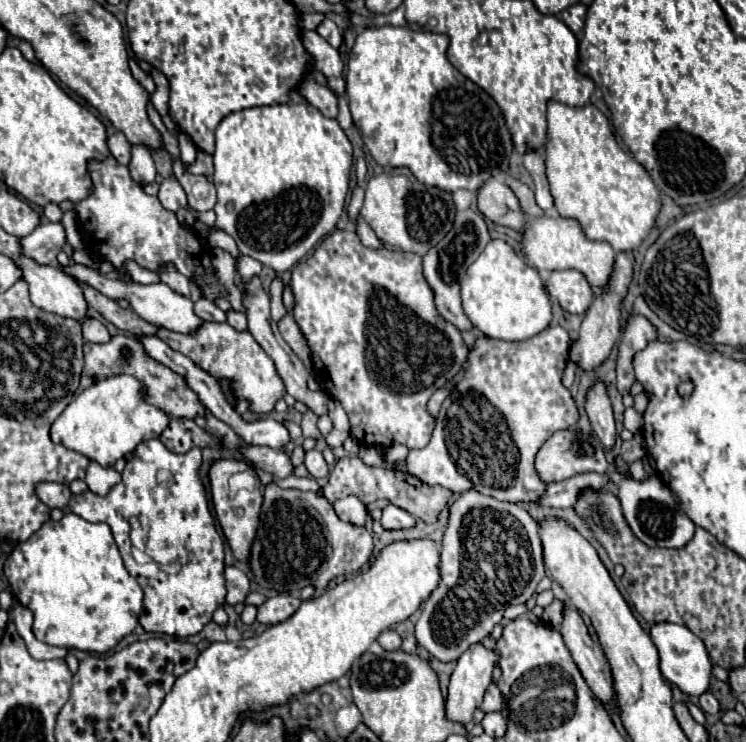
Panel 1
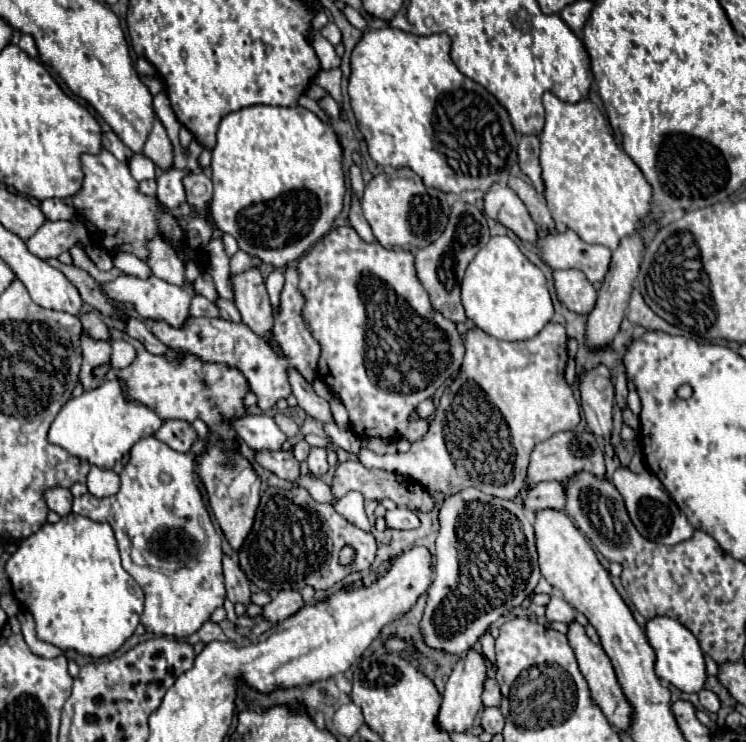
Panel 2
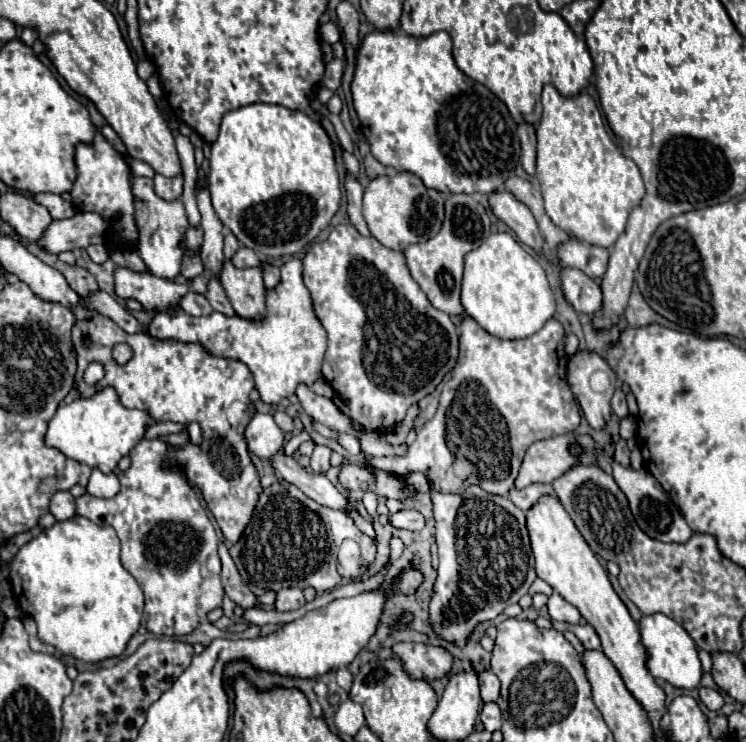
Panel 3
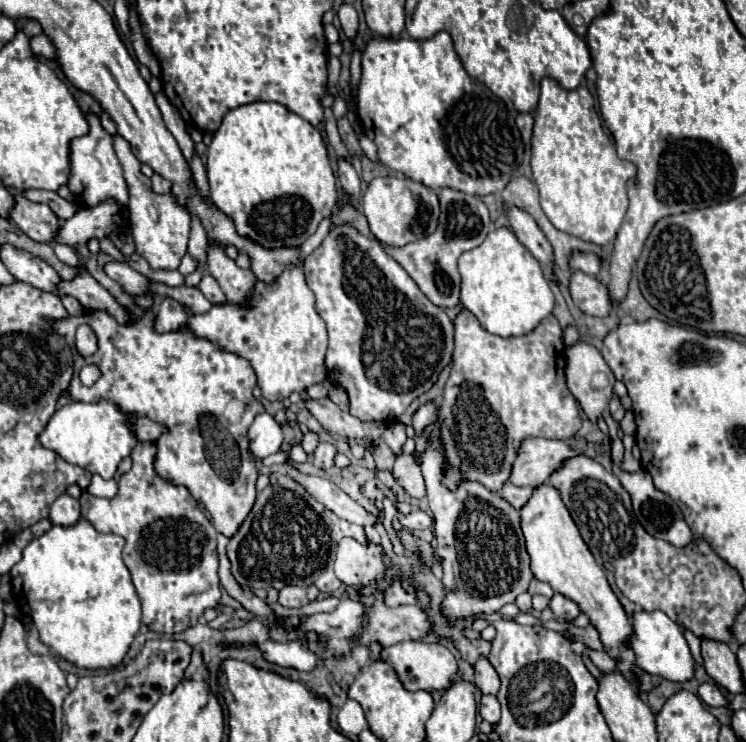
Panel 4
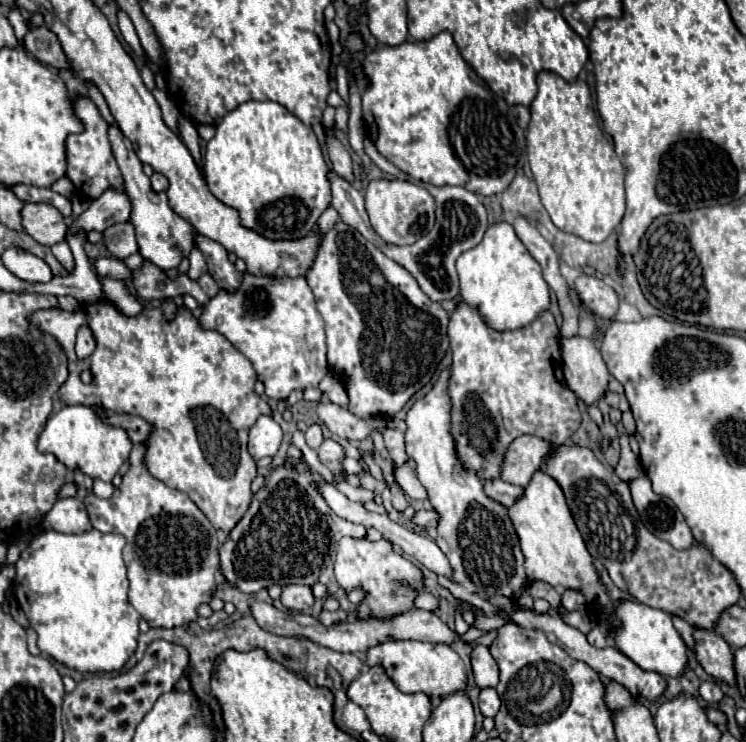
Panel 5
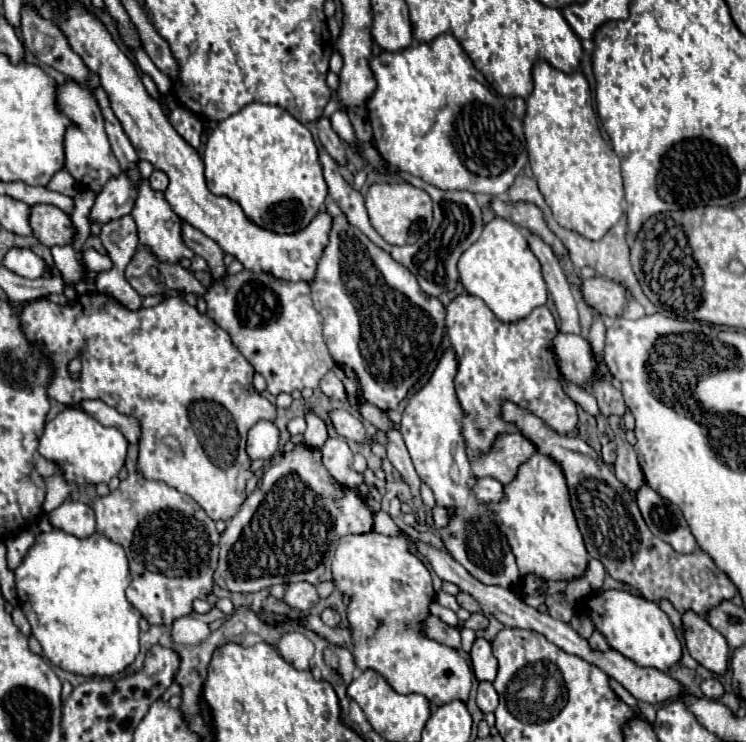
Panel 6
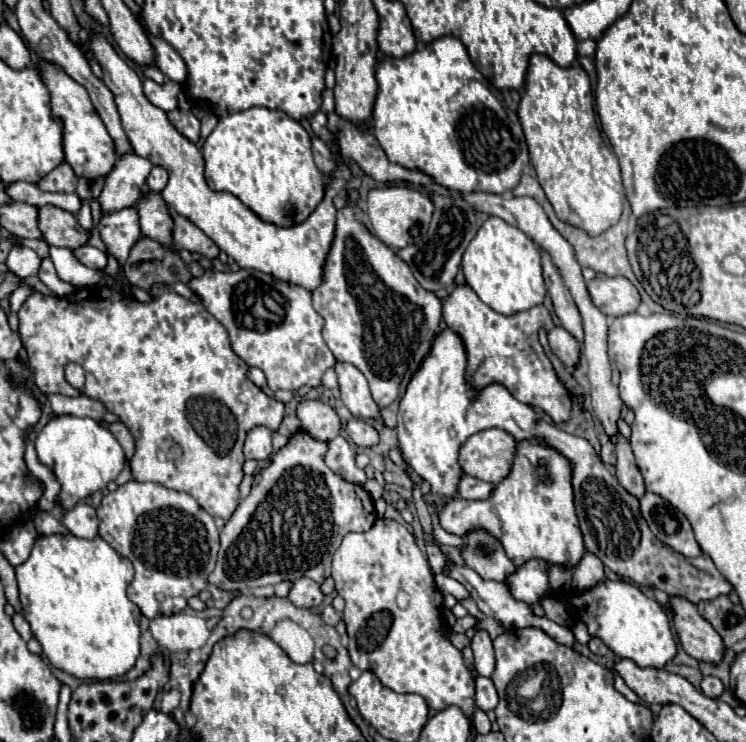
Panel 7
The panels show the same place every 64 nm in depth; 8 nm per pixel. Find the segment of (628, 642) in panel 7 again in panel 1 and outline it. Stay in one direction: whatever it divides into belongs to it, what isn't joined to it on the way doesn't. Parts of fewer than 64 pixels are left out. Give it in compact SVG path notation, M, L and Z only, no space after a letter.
M670 622L654 624L650 630L650 636L660 652L662 676L674 686L678 686L684 694L702 696L710 688L710 678L712 678L712 660L708 656L708 650L704 648L704 642L688 628L680 624L670 624Z

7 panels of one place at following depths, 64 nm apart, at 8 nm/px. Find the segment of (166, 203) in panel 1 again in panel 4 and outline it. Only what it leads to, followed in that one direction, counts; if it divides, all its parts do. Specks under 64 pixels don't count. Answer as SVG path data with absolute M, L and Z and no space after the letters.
M154 174L152 176L152 188L156 194L170 194L172 192L172 182L162 178L160 174Z

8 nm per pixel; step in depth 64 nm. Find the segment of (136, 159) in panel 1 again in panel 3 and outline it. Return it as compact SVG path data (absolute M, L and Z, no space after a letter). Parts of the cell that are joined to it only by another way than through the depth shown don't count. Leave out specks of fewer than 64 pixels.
M132 160L130 166L132 166L132 174L134 176L150 176L150 178L154 178L154 174L156 174L154 168L150 164L142 162L142 160Z

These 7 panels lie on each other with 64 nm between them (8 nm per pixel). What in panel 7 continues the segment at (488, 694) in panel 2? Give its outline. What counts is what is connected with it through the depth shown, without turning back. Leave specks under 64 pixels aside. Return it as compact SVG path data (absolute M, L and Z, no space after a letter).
M478 630L470 642L470 648L474 652L474 666L476 666L476 672L478 676L486 676L490 678L492 672L494 672L494 666L496 666L496 660L494 660L494 650L492 650L492 640L488 636L488 632L484 630Z

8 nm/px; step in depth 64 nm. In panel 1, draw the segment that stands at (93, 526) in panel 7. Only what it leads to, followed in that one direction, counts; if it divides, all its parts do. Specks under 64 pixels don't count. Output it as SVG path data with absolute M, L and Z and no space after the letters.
M40 482L36 484L36 496L48 506L48 508L66 508L72 492L66 484L56 482Z

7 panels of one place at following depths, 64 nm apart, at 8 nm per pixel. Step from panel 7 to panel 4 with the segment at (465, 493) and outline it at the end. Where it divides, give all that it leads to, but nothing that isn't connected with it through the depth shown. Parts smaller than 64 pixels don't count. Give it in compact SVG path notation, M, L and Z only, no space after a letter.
M504 484L504 488L498 492L500 496L504 496L516 510L520 510L526 502L528 502L528 496L532 496L532 486L526 486L526 488L518 488L514 484Z

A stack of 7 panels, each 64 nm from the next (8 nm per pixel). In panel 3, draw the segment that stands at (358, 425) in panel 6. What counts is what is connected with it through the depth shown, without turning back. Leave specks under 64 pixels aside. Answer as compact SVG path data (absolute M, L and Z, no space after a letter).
M298 384L296 396L298 396L300 406L304 408L304 412L310 418L318 420L320 424L328 426L330 430L336 430L336 432L354 432L354 434L360 430L360 426L356 422L352 422L346 414L342 414L332 400L316 396L306 384Z

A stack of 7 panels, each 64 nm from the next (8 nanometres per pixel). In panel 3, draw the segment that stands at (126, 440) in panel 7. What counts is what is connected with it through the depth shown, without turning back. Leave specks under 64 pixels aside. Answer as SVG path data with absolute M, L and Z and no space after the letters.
M144 438L132 448L130 458L130 468L120 472L120 492L108 500L100 500L90 494L76 498L76 514L96 524L108 524L116 530L122 542L122 566L136 578L144 592L142 626L156 636L186 636L208 616L210 610L222 606L224 588L220 584L218 536L196 490L184 476L184 466L168 460L166 442Z

